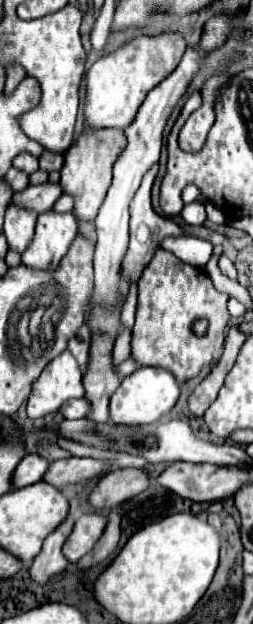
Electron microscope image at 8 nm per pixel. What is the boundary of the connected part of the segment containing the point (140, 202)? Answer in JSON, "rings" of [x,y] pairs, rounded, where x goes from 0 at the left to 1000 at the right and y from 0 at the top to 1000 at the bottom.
{"rings":[[[625,260],[601,263],[585,279],[569,279],[545,308],[530,311],[530,317],[514,324],[514,394],[506,394],[506,407],[490,413],[490,442],[506,442],[514,452],[545,452],[545,446],[561,442],[561,433],[601,417],[609,404],[632,397],[648,381],[664,381],[664,378],[688,378],[688,381],[696,378],[735,378],[735,372],[704,359],[664,353],[656,346],[617,343],[609,333],[601,333],[601,295],[609,295],[617,279],[625,279]]]}

